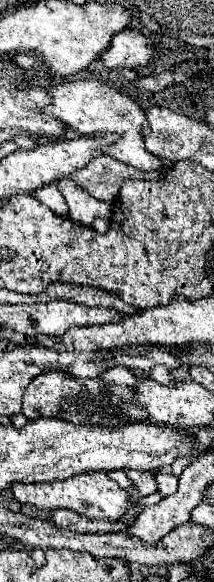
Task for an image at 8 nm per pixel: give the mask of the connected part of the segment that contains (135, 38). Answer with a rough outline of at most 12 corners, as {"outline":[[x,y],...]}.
{"outline":[[137,30],[113,36],[101,56],[107,68],[145,66],[157,56]]}

